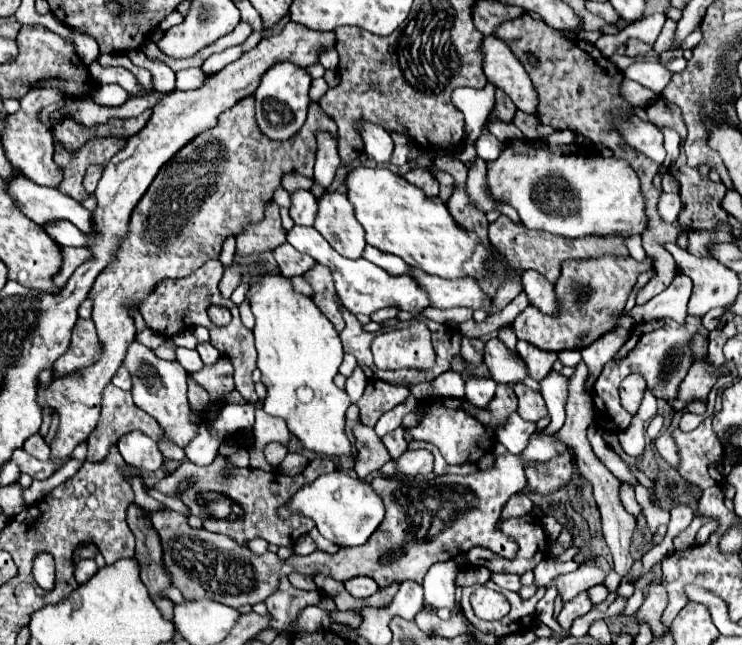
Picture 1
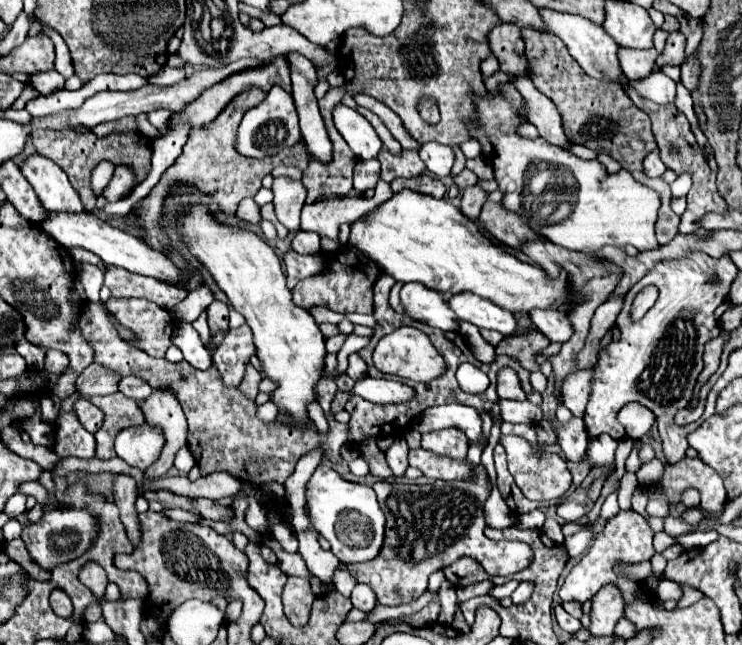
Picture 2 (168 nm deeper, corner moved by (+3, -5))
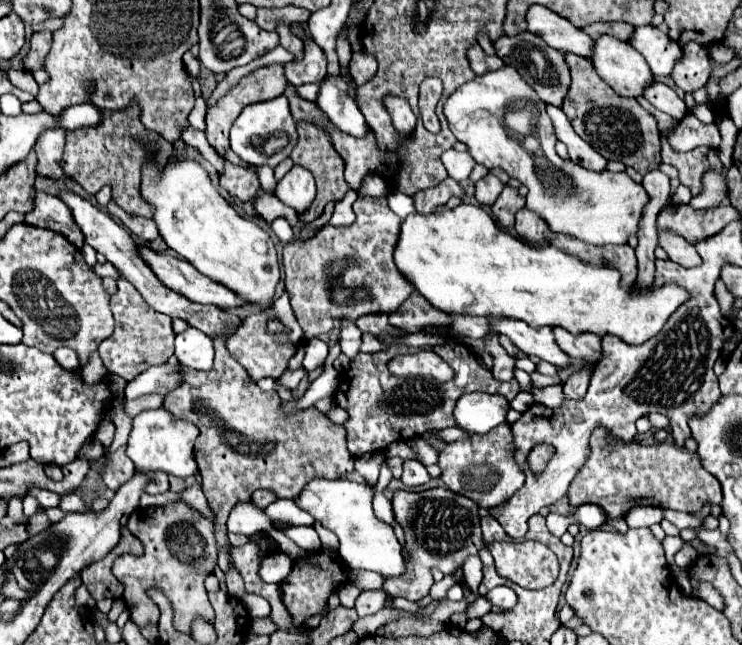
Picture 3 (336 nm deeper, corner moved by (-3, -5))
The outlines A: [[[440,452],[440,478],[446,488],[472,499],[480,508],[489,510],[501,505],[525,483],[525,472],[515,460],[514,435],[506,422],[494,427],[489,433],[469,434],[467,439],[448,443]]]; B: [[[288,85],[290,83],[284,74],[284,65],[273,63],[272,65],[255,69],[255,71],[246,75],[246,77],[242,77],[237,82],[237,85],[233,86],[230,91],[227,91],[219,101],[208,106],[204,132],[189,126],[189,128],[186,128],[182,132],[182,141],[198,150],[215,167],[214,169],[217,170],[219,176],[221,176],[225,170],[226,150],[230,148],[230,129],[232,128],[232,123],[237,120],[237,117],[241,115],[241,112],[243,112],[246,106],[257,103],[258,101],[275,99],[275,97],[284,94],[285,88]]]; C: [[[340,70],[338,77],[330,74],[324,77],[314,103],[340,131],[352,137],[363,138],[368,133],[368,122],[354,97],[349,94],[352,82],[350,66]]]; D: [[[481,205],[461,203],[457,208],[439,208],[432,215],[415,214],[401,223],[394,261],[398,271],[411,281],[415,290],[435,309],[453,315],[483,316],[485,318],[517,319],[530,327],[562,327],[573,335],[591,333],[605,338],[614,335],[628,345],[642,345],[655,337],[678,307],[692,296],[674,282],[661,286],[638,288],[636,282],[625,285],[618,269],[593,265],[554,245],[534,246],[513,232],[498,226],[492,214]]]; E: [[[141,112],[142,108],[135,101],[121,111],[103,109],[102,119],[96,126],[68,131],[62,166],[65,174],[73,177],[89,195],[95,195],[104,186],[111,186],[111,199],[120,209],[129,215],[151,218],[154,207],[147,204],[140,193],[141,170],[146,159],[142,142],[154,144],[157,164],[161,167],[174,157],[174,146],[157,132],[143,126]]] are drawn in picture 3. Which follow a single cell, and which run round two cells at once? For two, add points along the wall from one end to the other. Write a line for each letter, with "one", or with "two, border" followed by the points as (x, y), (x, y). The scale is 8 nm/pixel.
A: one
B: two, border (204, 132), (207, 141), (224, 159)
C: one
D: one
E: one

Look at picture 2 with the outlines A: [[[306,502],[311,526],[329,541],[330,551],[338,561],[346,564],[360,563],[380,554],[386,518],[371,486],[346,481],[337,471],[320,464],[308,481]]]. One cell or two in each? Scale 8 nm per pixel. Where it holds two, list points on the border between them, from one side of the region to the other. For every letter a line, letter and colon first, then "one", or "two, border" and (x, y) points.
A: one

